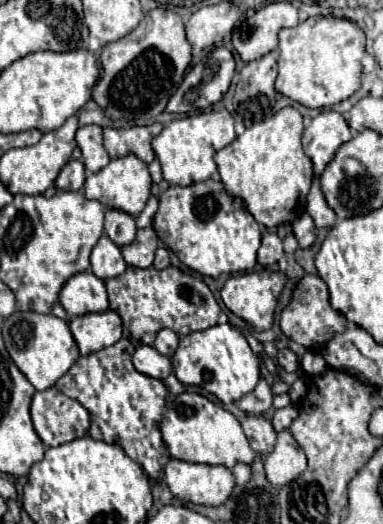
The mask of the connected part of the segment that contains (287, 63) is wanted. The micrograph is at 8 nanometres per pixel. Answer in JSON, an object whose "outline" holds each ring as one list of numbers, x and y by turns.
{"outline":[[307,18,295,28,279,32,279,76,275,90,307,108,329,108,361,88,361,60,365,56,363,30,343,18]]}

